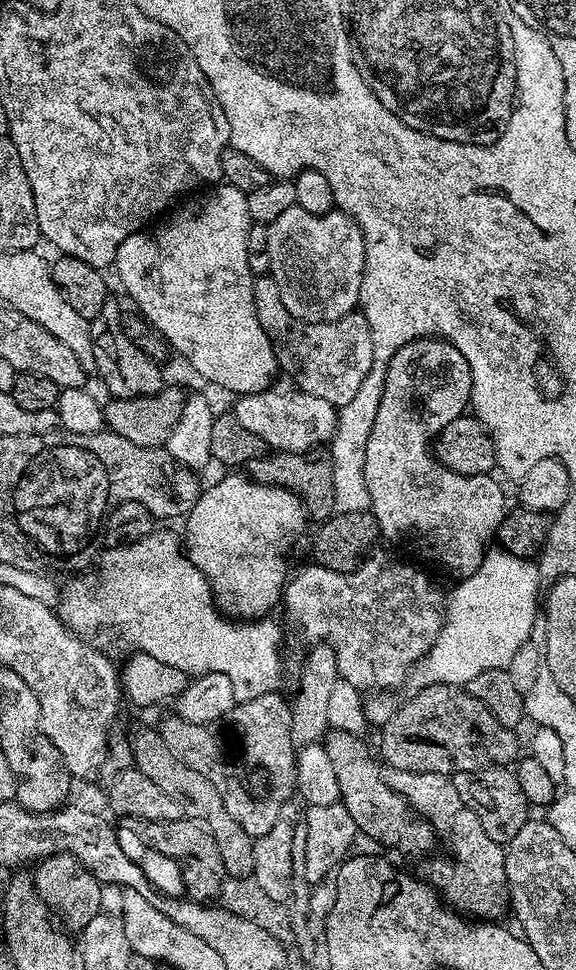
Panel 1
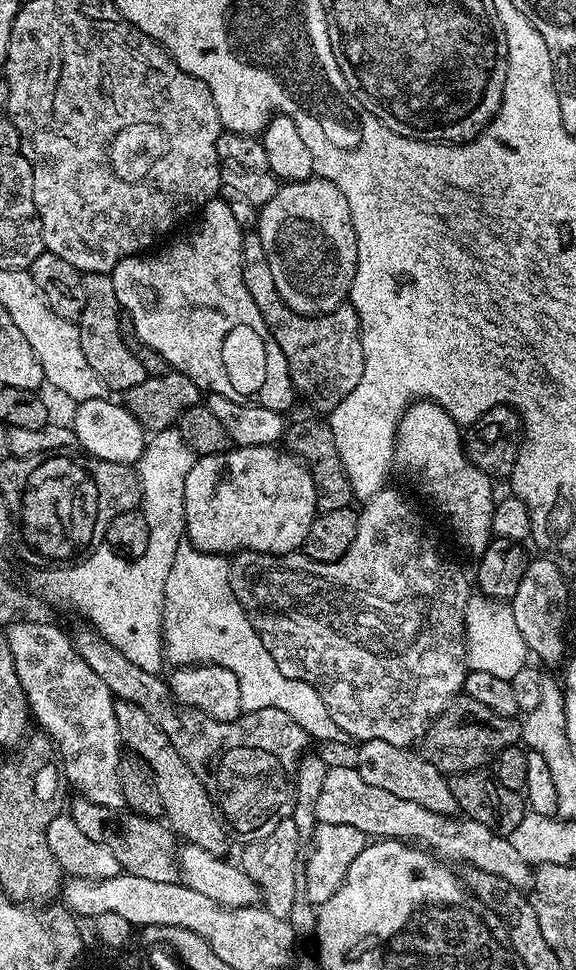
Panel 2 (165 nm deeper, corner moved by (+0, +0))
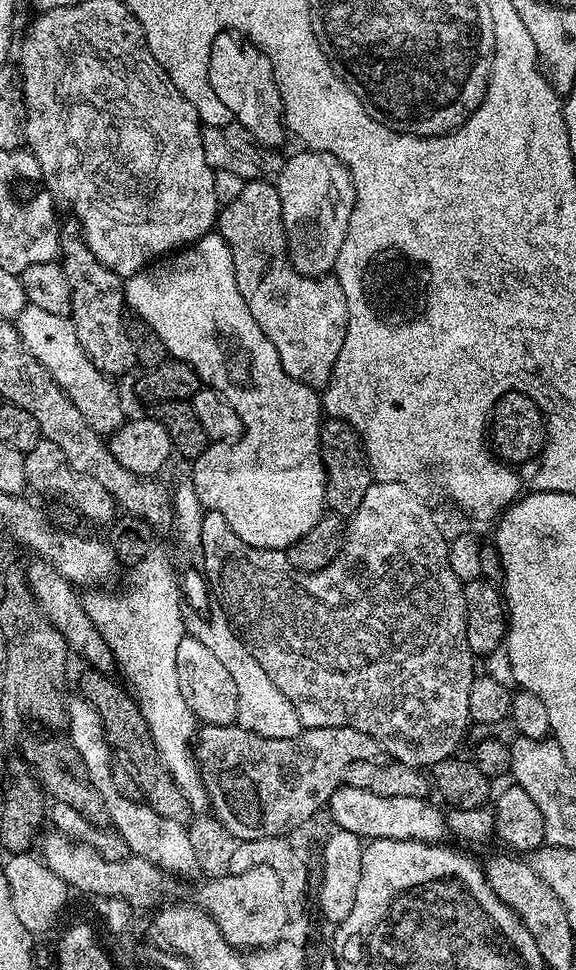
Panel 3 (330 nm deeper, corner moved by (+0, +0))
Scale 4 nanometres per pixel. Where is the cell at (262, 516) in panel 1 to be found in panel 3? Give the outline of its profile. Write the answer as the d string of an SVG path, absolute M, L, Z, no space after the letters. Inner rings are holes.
M209 234L196 241L195 244L189 244L179 249L175 254L169 255L167 258L157 259L151 266L141 268L139 272L124 280L124 302L135 315L139 316L142 322L146 322L146 326L150 326L154 330L154 334L158 334L158 338L162 338L171 359L186 362L195 372L200 374L201 381L207 387L216 389L220 395L226 397L230 406L236 408L238 418L244 427L237 439L231 442L212 442L200 457L191 461L192 473L190 473L190 479L200 499L200 504L209 512L222 514L222 518L226 518L230 530L234 530L234 534L238 534L238 538L242 538L242 542L246 542L255 548L288 549L294 542L298 542L298 538L302 538L302 534L308 533L314 526L314 522L318 522L326 512L324 502L326 474L320 453L322 396L317 389L290 378L290 374L286 374L286 370L282 370L278 350L274 350L274 346L266 338L266 334L262 334L258 322L254 322L254 314L250 314L250 310L245 306L242 294L238 290L238 282L234 274L234 262L228 249L228 241L223 240L219 234Z

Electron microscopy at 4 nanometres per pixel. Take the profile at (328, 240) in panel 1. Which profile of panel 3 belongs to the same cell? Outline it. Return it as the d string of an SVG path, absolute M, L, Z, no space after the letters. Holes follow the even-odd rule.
M300 150L297 156L289 155L285 159L282 170L274 177L274 183L278 190L278 198L282 202L282 223L284 237L288 239L288 260L294 270L298 270L298 274L303 276L319 278L329 275L336 267L338 250L342 250L342 242L346 238L350 214L356 201L354 182L348 168L329 152Z

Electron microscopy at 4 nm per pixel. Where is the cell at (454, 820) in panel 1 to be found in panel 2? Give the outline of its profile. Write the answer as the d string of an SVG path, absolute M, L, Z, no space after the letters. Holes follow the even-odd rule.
M366 740L359 745L354 766L358 774L362 774L370 786L378 786L378 790L387 790L389 794L398 794L398 798L407 798L409 802L418 802L418 806L426 806L426 810L434 810L434 814L457 815L454 794L450 794L448 776L439 772L423 755L412 748L390 746L390 742Z

